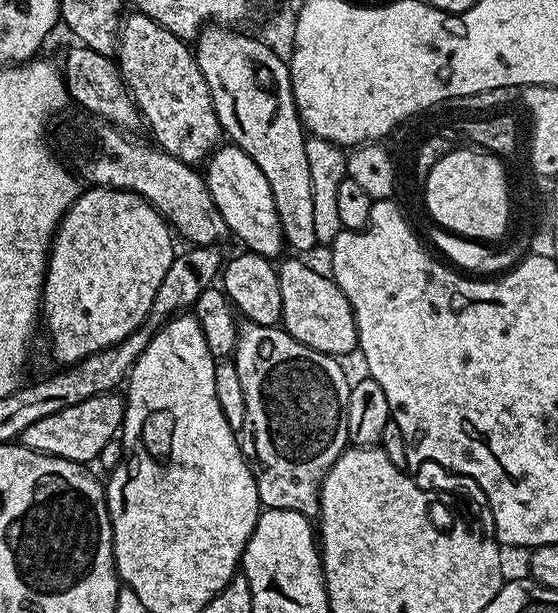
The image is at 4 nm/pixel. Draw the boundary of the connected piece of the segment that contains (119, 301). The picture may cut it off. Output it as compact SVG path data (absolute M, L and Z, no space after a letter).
M89 186L78 196L77 201L66 210L57 225L57 235L49 250L49 264L45 268L45 287L41 290L41 316L43 328L49 331L49 340L53 343L53 356L58 360L58 365L72 366L85 356L101 352L105 348L115 346L123 342L134 330L145 321L145 315L151 310L151 302L155 302L155 290L159 290L159 282L163 282L163 274L167 274L167 266L171 266L175 255L173 248L174 233L171 225L164 216L153 209L153 205L147 203L137 192L128 192L122 188L98 188Z

